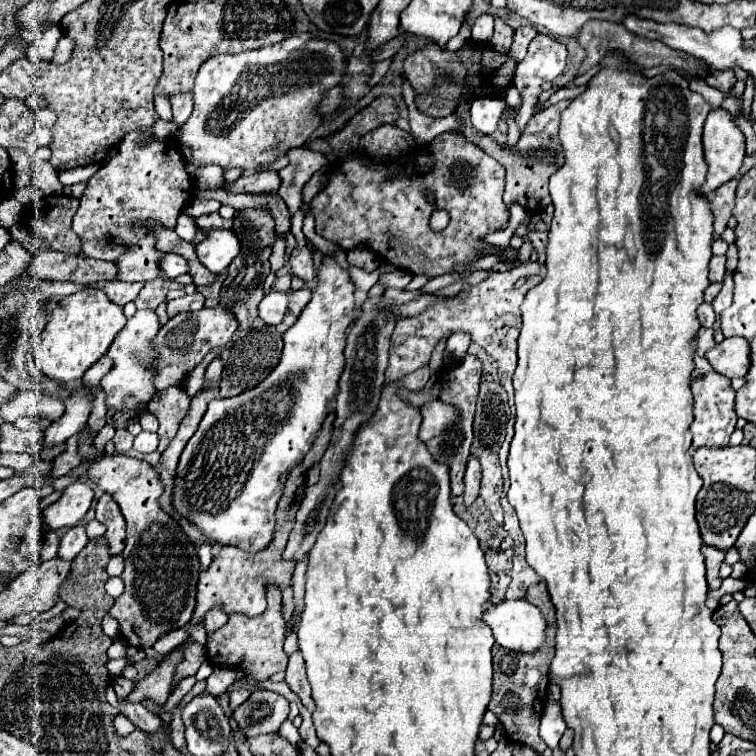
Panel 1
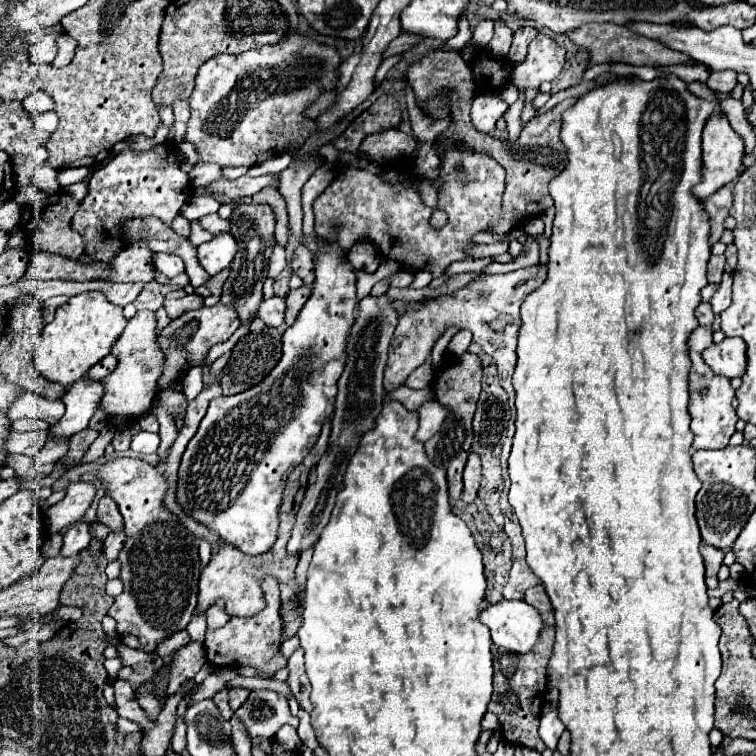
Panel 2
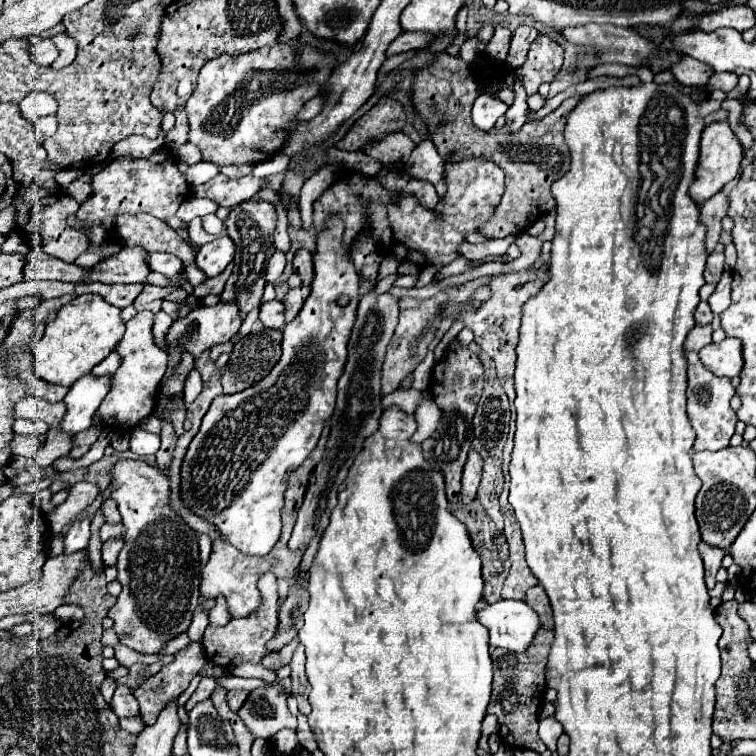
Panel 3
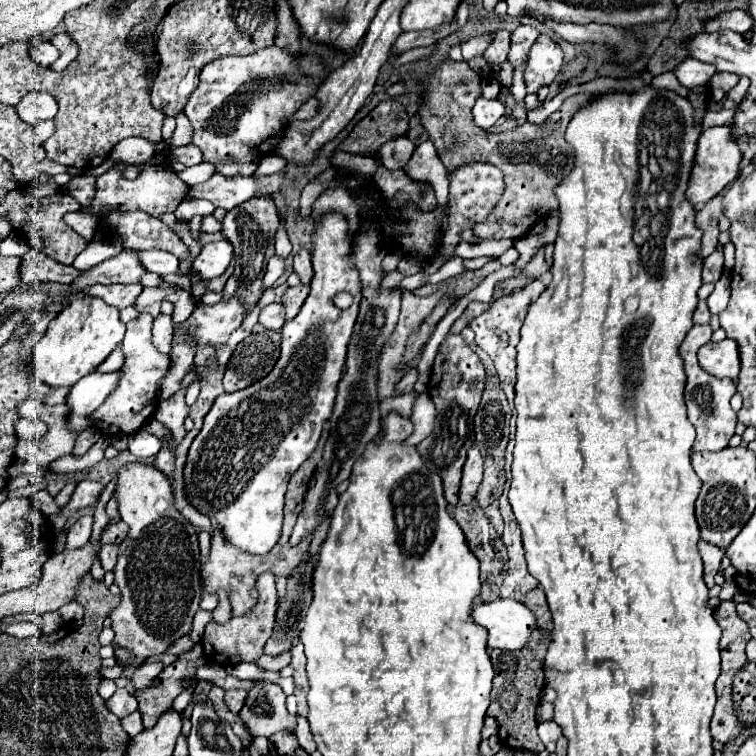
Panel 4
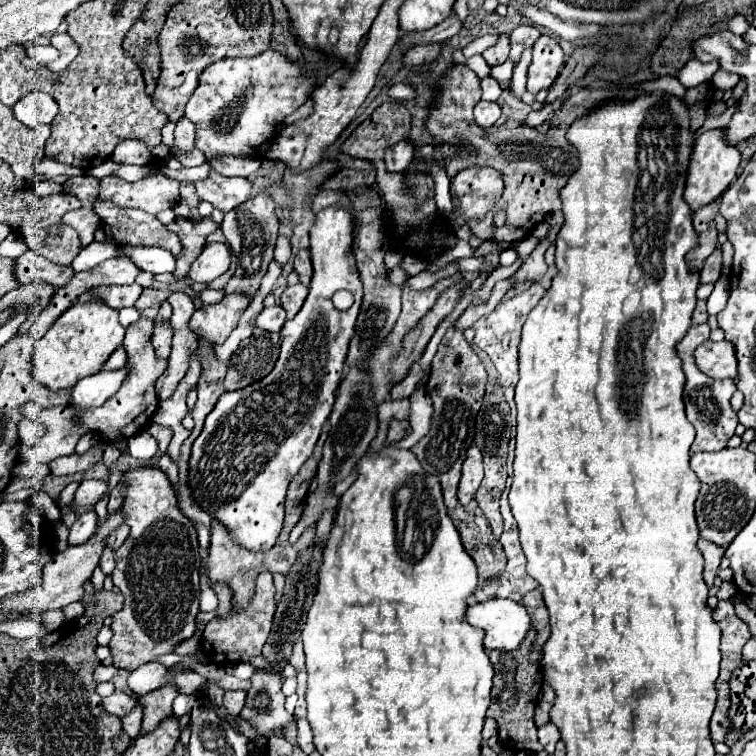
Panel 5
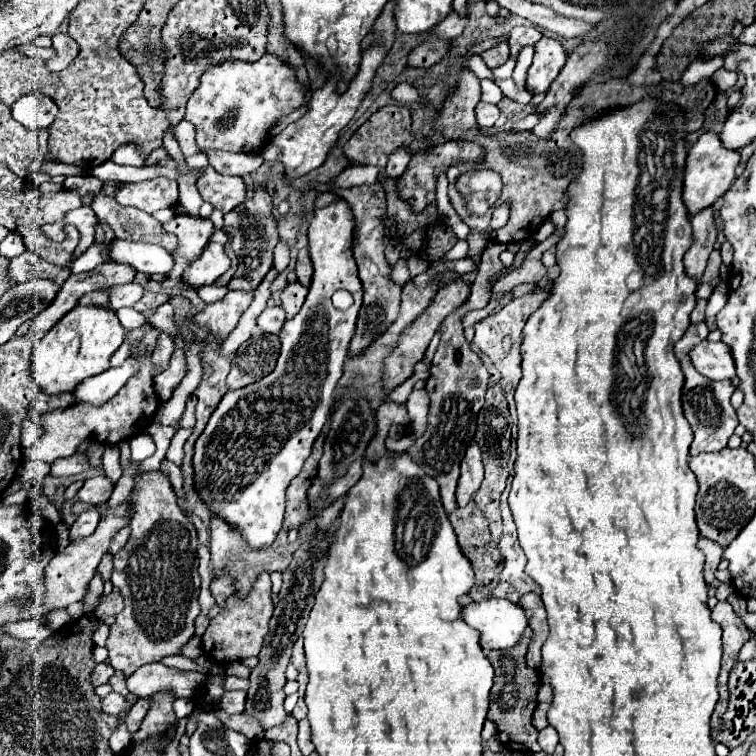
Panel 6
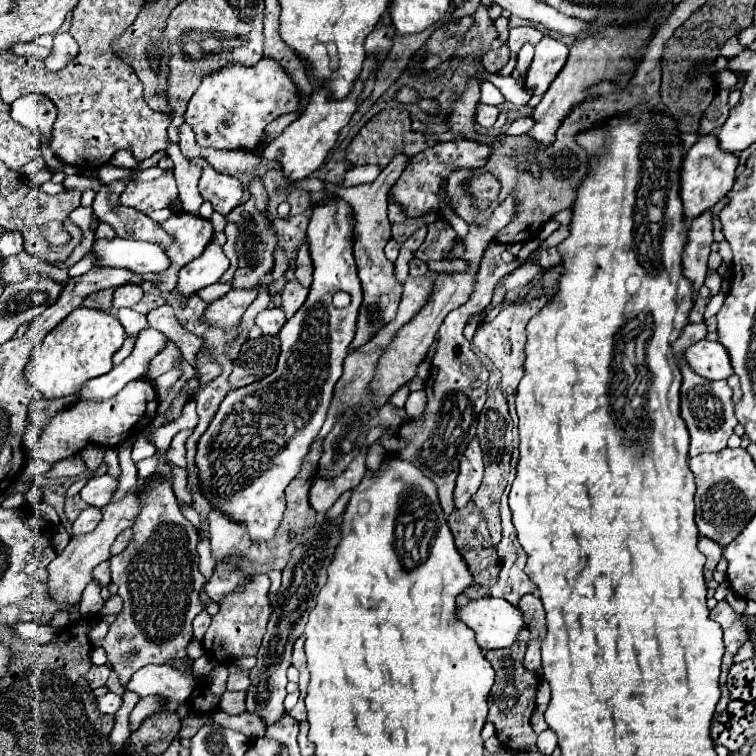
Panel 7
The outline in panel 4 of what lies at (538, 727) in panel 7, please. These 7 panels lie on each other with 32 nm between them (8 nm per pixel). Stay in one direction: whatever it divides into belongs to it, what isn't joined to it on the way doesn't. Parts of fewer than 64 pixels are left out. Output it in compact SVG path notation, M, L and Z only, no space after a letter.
M541 702L536 710L537 722L552 720L554 705L550 702Z

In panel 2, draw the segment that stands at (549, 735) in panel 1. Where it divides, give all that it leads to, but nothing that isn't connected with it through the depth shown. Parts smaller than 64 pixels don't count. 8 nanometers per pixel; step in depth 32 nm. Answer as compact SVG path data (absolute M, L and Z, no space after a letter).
M552 706L546 714L542 714L542 718L540 718L540 738L544 740L544 744L550 750L556 750L556 744L558 744L564 730L566 730L566 726L558 718L556 706Z

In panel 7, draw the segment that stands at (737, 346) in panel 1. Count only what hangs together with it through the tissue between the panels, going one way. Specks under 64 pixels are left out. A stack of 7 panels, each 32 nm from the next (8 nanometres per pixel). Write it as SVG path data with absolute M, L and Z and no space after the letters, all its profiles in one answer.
M700 340L686 350L686 360L694 372L710 380L726 380L734 374L726 348L720 342Z

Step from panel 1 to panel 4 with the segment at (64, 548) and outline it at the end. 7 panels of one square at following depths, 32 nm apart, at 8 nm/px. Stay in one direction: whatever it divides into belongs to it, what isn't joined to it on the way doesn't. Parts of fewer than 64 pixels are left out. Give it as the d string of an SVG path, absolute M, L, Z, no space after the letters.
M82 516L76 524L72 524L68 528L66 534L66 548L76 550L78 546L86 546L86 542L90 540L90 532L92 532L92 516Z

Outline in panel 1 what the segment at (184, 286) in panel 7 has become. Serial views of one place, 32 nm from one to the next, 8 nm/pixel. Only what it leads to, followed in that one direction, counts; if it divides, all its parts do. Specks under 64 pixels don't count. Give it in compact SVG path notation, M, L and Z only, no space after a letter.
M218 228L218 230L206 232L206 238L200 244L196 244L196 252L198 252L200 262L210 272L220 274L242 252L242 246L238 238L234 238L232 230Z

